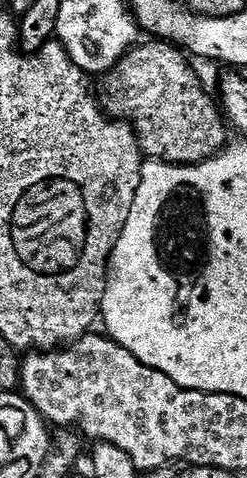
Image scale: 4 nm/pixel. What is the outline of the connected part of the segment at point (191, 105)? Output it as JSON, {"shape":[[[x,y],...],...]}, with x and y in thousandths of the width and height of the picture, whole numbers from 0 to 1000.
{"shape":[[[603,84],[611,88],[587,92],[587,88],[538,96],[518,105],[510,117],[502,117],[486,130],[466,136],[462,144],[433,157],[421,157],[413,165],[417,188],[401,192],[405,215],[429,234],[437,245],[462,247],[470,253],[506,253],[538,262],[538,270],[551,278],[551,289],[563,301],[563,314],[575,316],[583,328],[607,337],[636,339],[688,339],[717,347],[785,347],[794,339],[826,339],[850,331],[870,328],[907,305],[923,303],[927,287],[919,289],[919,272],[927,280],[927,264],[911,253],[907,241],[895,236],[891,224],[879,220],[874,207],[854,205],[822,190],[822,172],[798,157],[773,149],[777,132],[765,128],[761,115],[745,107],[729,105],[717,96],[696,96],[684,88],[656,84]]]}

